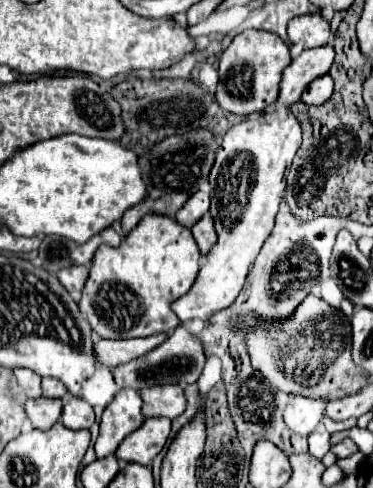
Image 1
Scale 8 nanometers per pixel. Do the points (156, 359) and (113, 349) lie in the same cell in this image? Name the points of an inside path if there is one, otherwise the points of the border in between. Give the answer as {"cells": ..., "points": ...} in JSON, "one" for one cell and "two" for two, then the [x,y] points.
{"cells":"two","points":[[112,369],[147,354],[154,347],[162,344],[167,339],[167,334]]}

